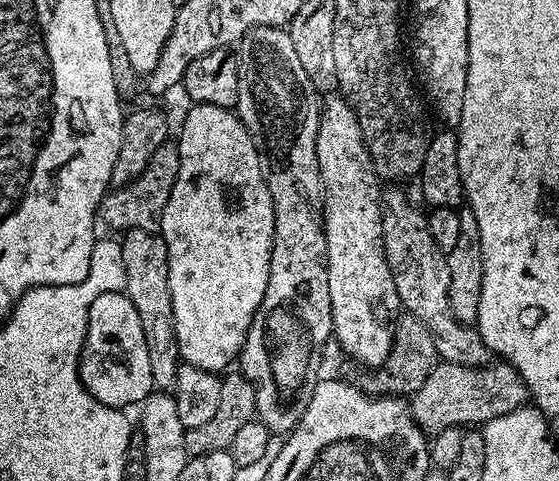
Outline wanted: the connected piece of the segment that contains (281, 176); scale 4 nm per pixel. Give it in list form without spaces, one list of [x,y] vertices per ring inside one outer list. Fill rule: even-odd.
[[[256,26],[236,43],[239,96],[235,113],[247,128],[261,157],[265,183],[271,192],[275,228],[271,244],[271,264],[267,292],[245,333],[239,355],[239,370],[254,386],[256,417],[270,435],[288,435],[297,427],[319,381],[317,365],[321,349],[333,338],[331,288],[327,288],[327,240],[321,197],[321,177],[317,159],[317,129],[321,123],[318,93],[299,64],[288,29],[280,26]]]

